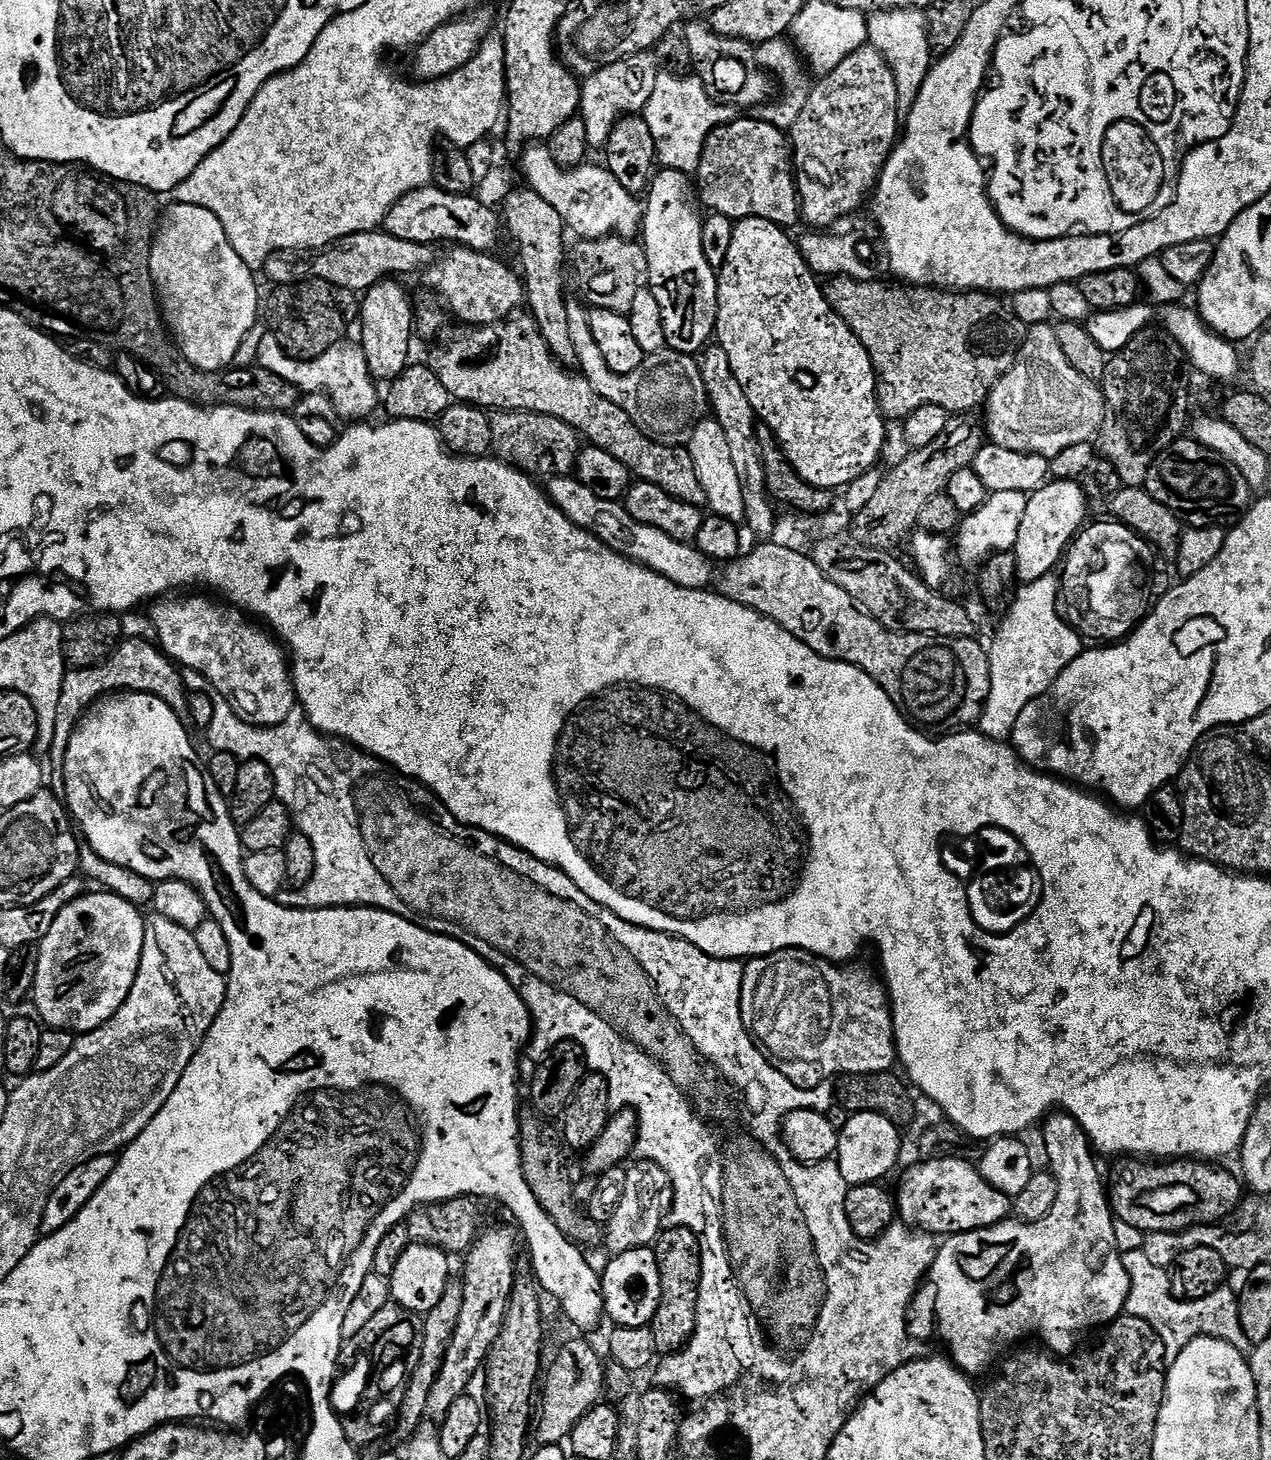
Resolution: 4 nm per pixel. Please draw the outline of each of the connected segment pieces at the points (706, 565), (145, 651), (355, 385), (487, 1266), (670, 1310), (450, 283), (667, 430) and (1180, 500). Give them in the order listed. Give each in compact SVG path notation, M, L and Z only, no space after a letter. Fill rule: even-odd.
M575 475L551 477L547 481L546 491L552 499L552 505L562 510L562 514L566 514L570 522L594 534L594 538L598 538L620 556L625 556L628 560L640 564L643 568L648 568L651 572L657 572L659 576L674 582L680 588L707 589L711 585L708 584L711 580L713 583L713 561L707 560L695 546L683 540L670 538L670 534L662 534L662 530L654 526L646 526L638 522L629 514L621 501L598 498L598 494L582 486L582 482L577 480Z
M128 640L116 645L112 649L112 655L95 664L92 668L78 668L64 673L62 682L62 698L58 698L58 718L56 719L56 733L51 742L51 750L48 753L48 788L61 800L65 796L65 756L68 749L68 740L76 730L76 724L80 717L87 712L91 704L97 700L117 692L148 692L152 696L162 698L174 714L181 718L187 717L188 695L181 669L173 661L169 660L155 643L147 644L144 640Z
M264 334L261 338L260 344L260 360L258 360L259 367L265 368L268 372L273 372L274 375L280 376L281 379L286 382L290 382L296 388L300 389L301 393L307 394L310 392L322 392L324 395L330 398L330 402L334 406L334 410L338 410L338 414L345 421L348 422L364 422L369 419L368 416L381 403L382 396L379 392L376 393L378 388L377 381L372 379L370 370L366 366L366 354L364 349L360 347L359 343L341 342L330 346L330 350L326 350L318 358L314 358L310 362L307 360L298 360L295 356L288 355L283 348L280 347L280 343L272 337L271 334Z
M488 1228L476 1237L476 1243L468 1249L464 1260L464 1289L462 1290L462 1310L458 1314L458 1326L454 1330L454 1338L450 1338L450 1350L446 1350L446 1358L442 1362L442 1370L438 1374L438 1382L430 1390L430 1400L426 1402L427 1419L439 1422L446 1418L450 1406L460 1396L469 1391L468 1383L476 1376L476 1371L485 1367L488 1351L498 1338L504 1325L508 1303L512 1297L512 1288L516 1285L516 1236L518 1232L512 1228Z
M665 1228L654 1241L654 1251L658 1274L662 1278L662 1298L650 1327L657 1353L671 1354L684 1348L696 1333L696 1311L702 1278L700 1242L690 1229Z
M453 247L452 252L448 252L444 257L437 259L423 273L424 280L448 303L447 311L457 316L460 320L465 320L468 326L483 326L486 324L499 324L501 320L507 320L513 314L521 311L526 300L524 291L524 281L521 273L515 267L507 268L500 260L495 260L495 255L487 252L476 252L472 248Z
M575 302L568 305L570 339L574 342L579 371L594 386L594 392L602 398L621 406L630 414L644 436L668 447L683 447L691 440L695 428L708 410L707 392L701 380L699 363L689 354L665 348L645 355L642 366L628 375L618 375L606 366L606 358L598 342L594 342L594 330L590 330L589 309L579 308Z
M1181 438L1165 448L1158 454L1158 458L1150 466L1150 474L1146 491L1155 500L1162 502L1166 510L1170 510L1189 528L1214 528L1217 526L1231 526L1242 519L1244 513L1254 503L1254 493L1247 485L1245 478L1238 472L1237 466L1232 465L1226 458L1217 454L1214 450L1200 445L1193 438Z

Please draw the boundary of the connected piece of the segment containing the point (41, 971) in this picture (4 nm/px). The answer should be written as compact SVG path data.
M94 891L70 902L38 945L37 978L30 996L36 999L35 1015L49 1029L83 1034L102 1027L126 1002L138 974L145 921L141 909L113 892Z

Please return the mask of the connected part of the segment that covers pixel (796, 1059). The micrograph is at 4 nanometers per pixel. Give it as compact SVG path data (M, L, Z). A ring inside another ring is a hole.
M790 948L787 950L773 950L768 956L751 957L744 964L744 977L742 978L742 994L740 995L740 1017L746 1030L756 1041L757 1045L770 1057L776 1069L781 1072L790 1083L798 1088L819 1089L823 1080L853 1076L854 1074L878 1074L890 1072L897 1067L896 1035L892 1026L892 1005L888 1003L888 989L879 979L868 976L867 972L856 966L841 966L832 960L823 960L812 952L803 948Z

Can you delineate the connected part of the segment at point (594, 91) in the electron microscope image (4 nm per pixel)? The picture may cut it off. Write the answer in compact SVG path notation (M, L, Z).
M646 51L622 58L605 68L599 68L594 75L583 81L578 116L586 122L589 149L603 149L607 145L617 120L643 113L646 102L650 102L650 94L654 94L657 75L656 57L651 51Z

